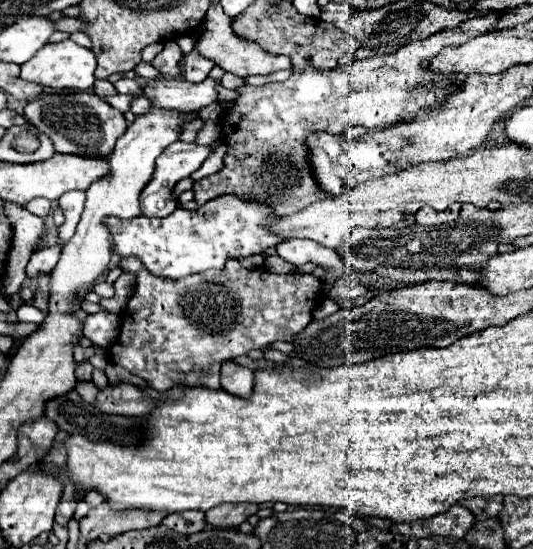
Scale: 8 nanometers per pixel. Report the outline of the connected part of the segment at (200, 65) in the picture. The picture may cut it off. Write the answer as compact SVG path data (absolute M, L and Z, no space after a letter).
M192 51L184 57L184 69L182 69L182 77L190 83L200 83L208 77L210 69L214 67L212 61L198 57L198 51Z

